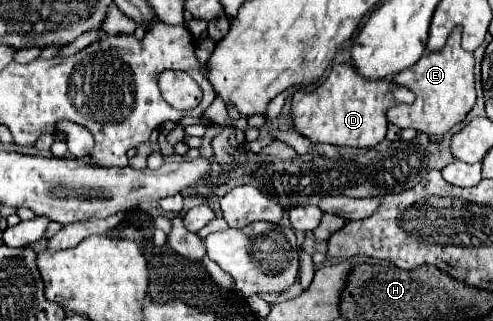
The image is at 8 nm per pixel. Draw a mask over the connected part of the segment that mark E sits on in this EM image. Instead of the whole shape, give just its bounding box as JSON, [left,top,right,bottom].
[387,26,475,134]

